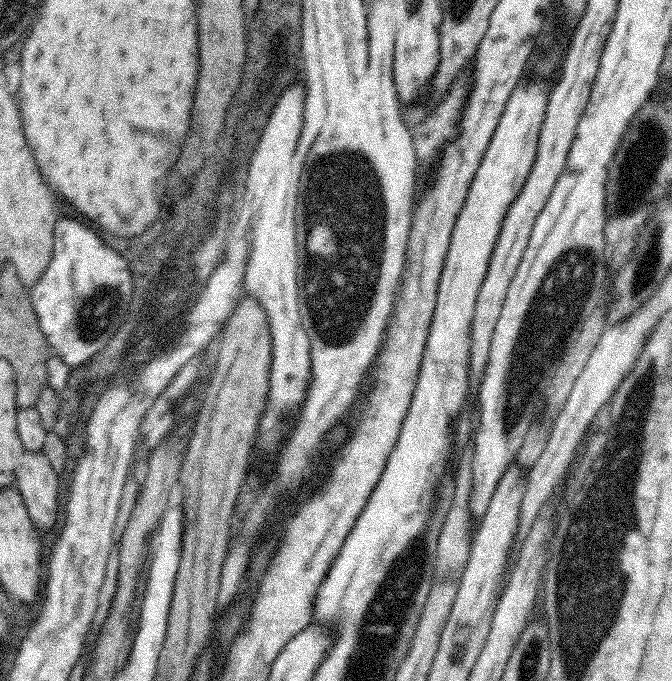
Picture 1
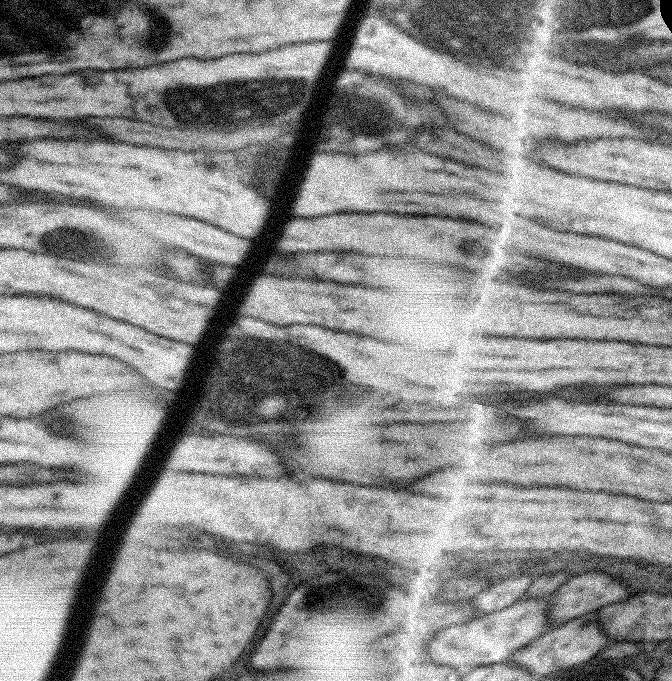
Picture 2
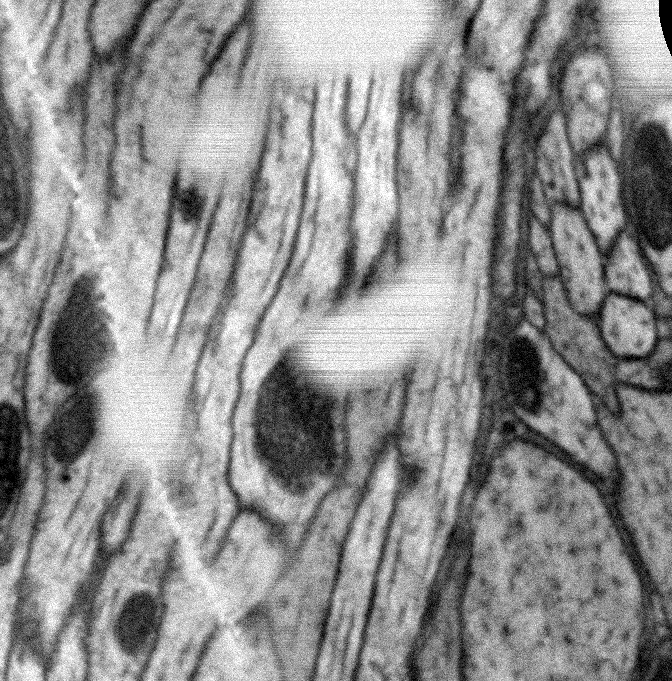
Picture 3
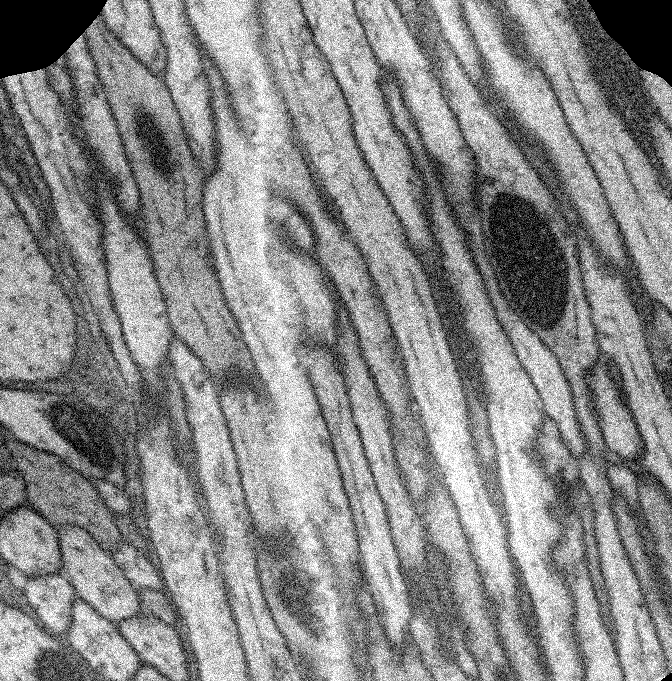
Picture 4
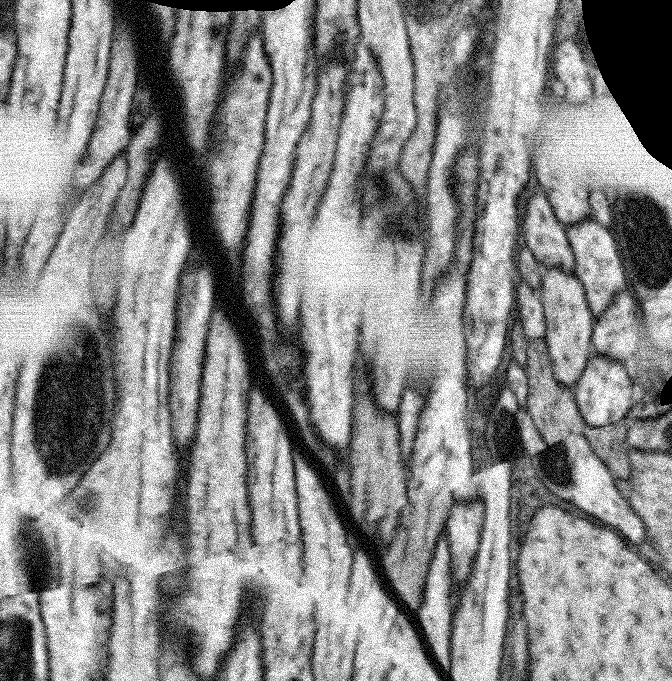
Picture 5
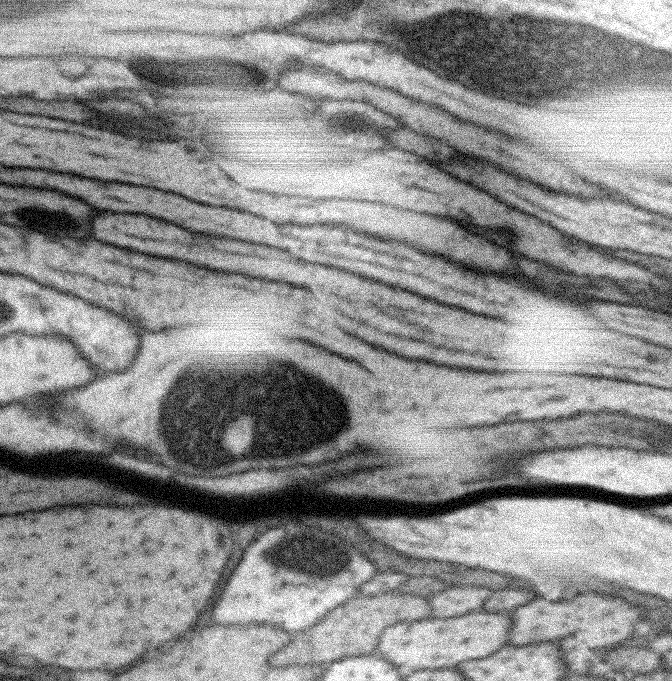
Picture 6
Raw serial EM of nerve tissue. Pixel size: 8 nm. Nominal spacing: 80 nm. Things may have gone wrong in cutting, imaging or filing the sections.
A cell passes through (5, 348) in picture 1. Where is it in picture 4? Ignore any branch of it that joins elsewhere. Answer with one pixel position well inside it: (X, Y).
(58, 495)

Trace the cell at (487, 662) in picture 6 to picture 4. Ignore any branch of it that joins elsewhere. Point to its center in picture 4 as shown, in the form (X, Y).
(106, 653)

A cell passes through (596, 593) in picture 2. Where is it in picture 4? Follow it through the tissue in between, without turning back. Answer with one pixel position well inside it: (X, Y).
(157, 644)

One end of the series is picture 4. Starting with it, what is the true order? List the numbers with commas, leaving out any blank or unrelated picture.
4, 5, 3, 2, 6, 1

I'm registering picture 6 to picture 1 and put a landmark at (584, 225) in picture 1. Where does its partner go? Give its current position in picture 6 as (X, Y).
(200, 159)

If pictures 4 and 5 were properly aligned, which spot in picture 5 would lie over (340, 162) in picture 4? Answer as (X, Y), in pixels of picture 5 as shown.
(281, 553)

